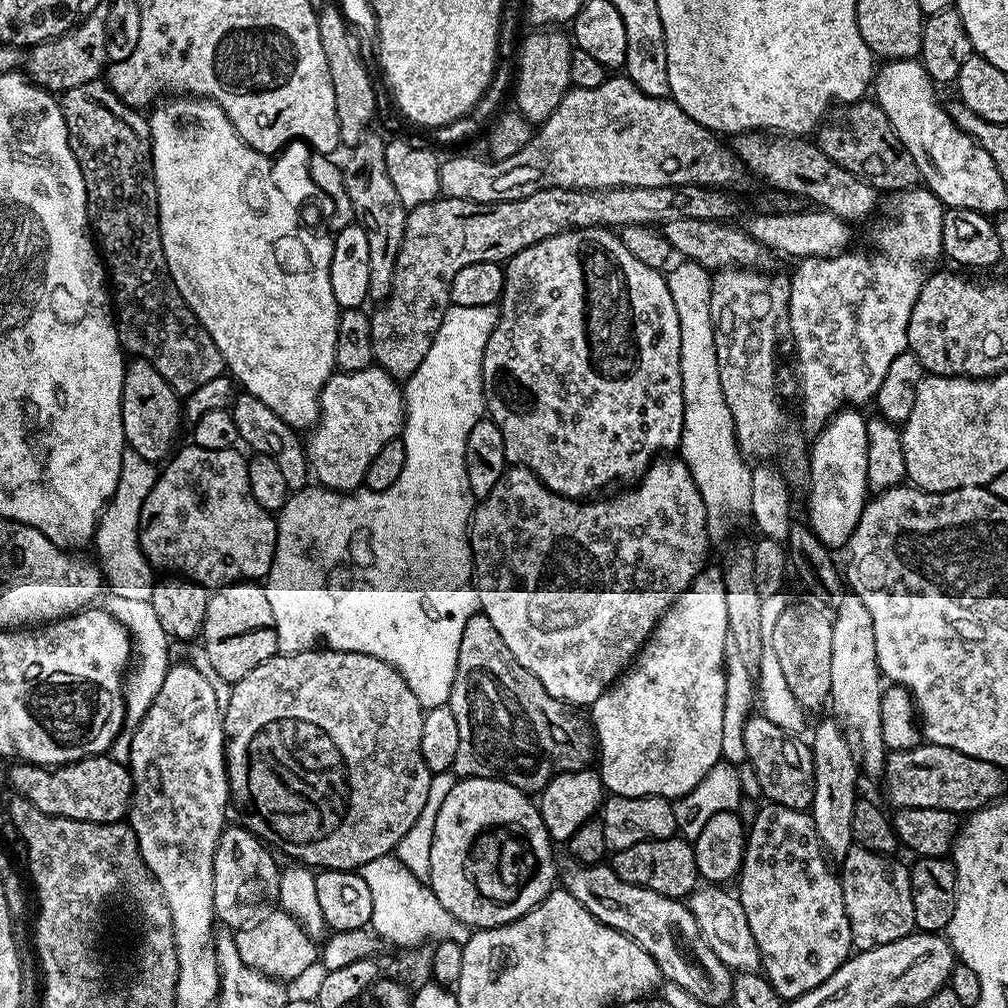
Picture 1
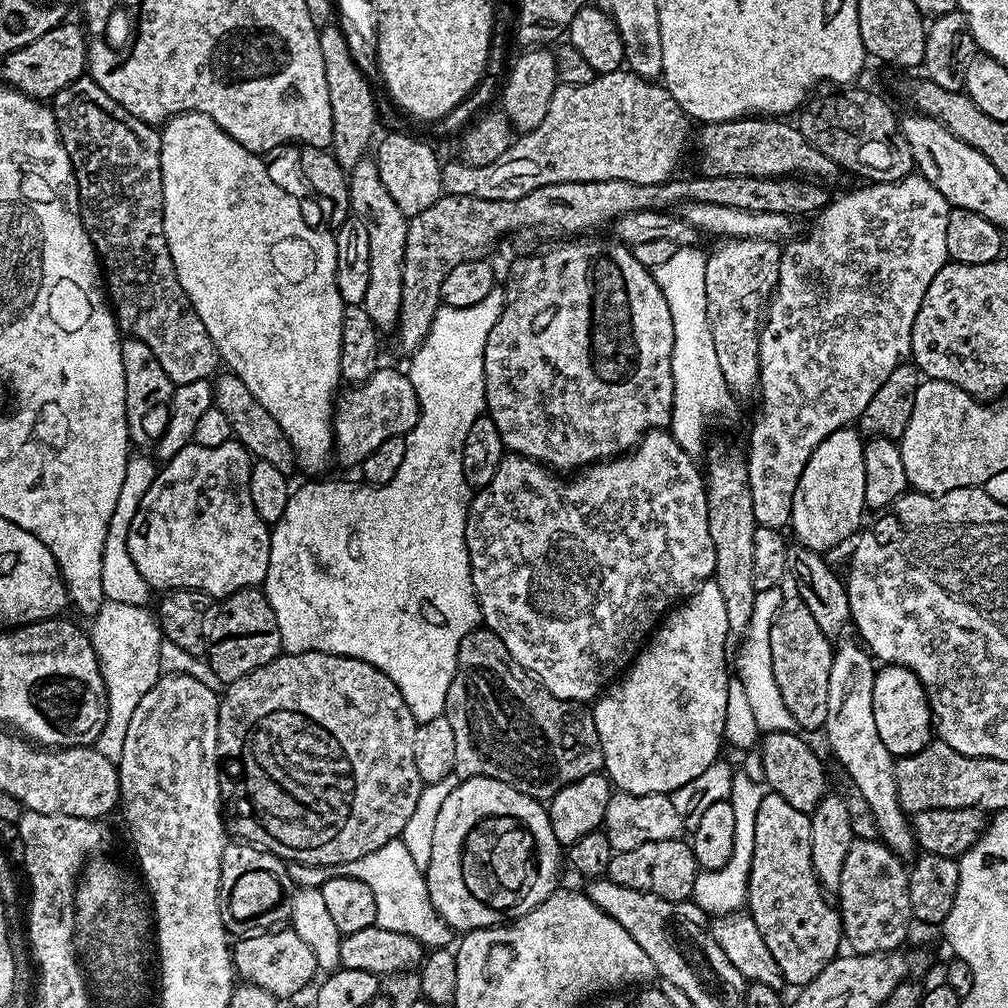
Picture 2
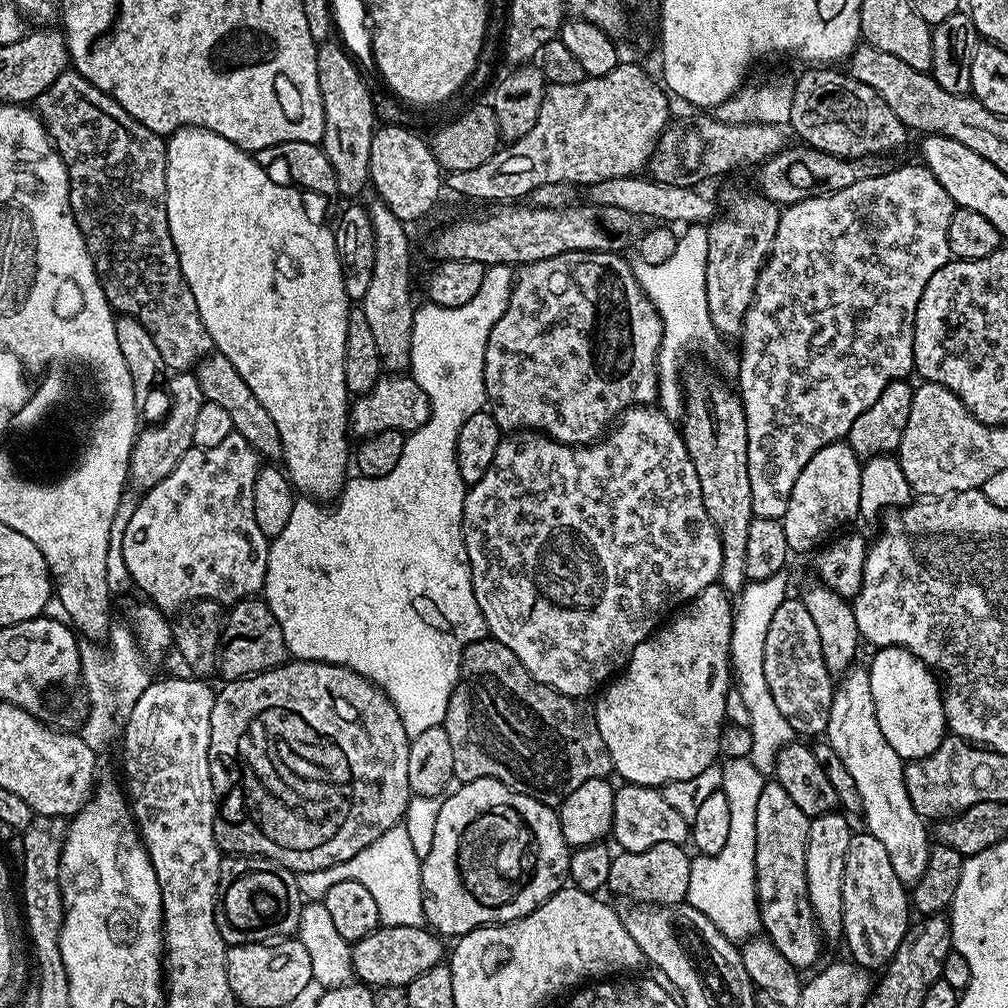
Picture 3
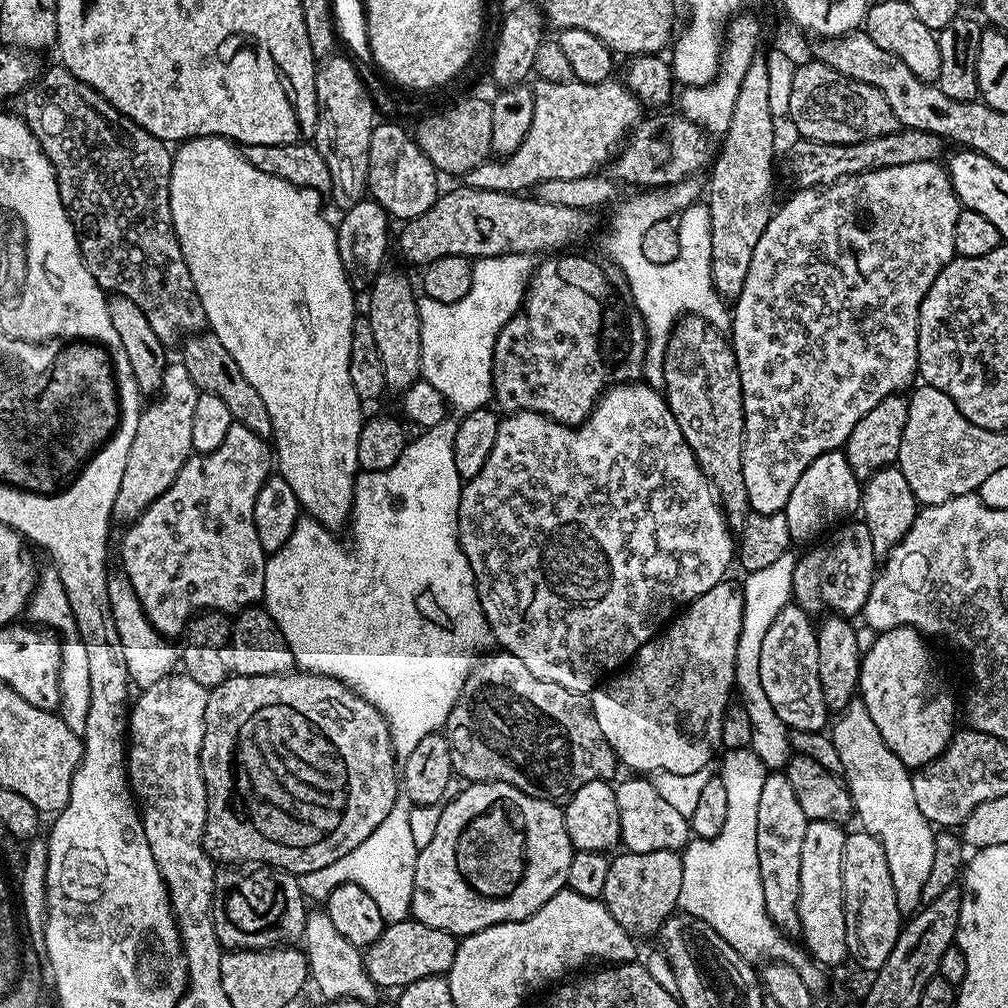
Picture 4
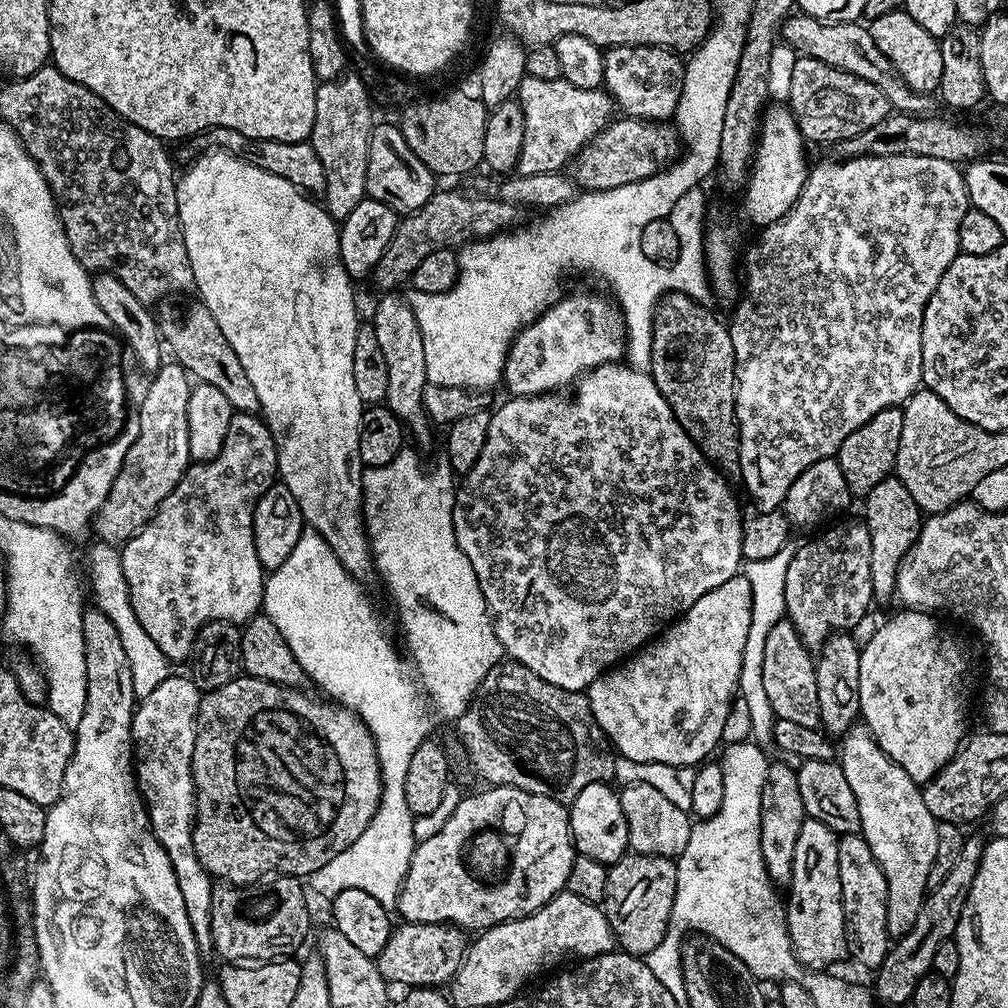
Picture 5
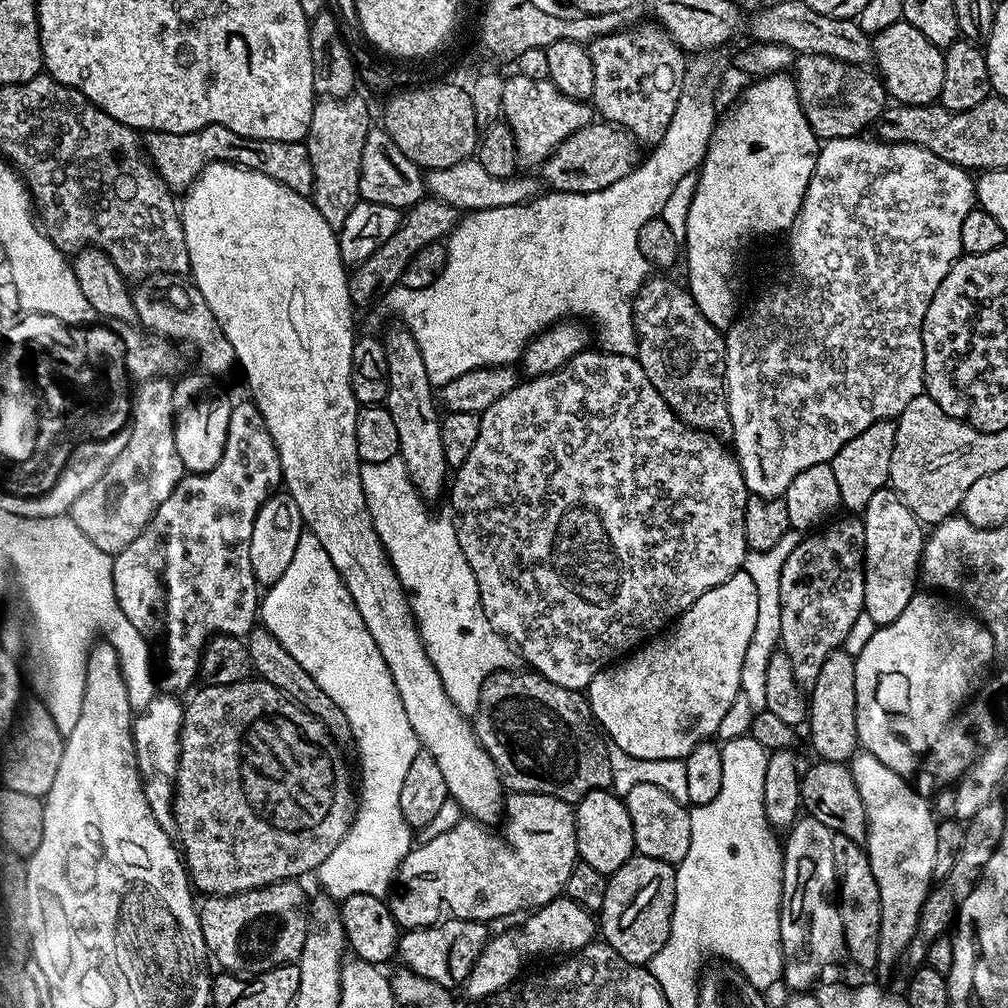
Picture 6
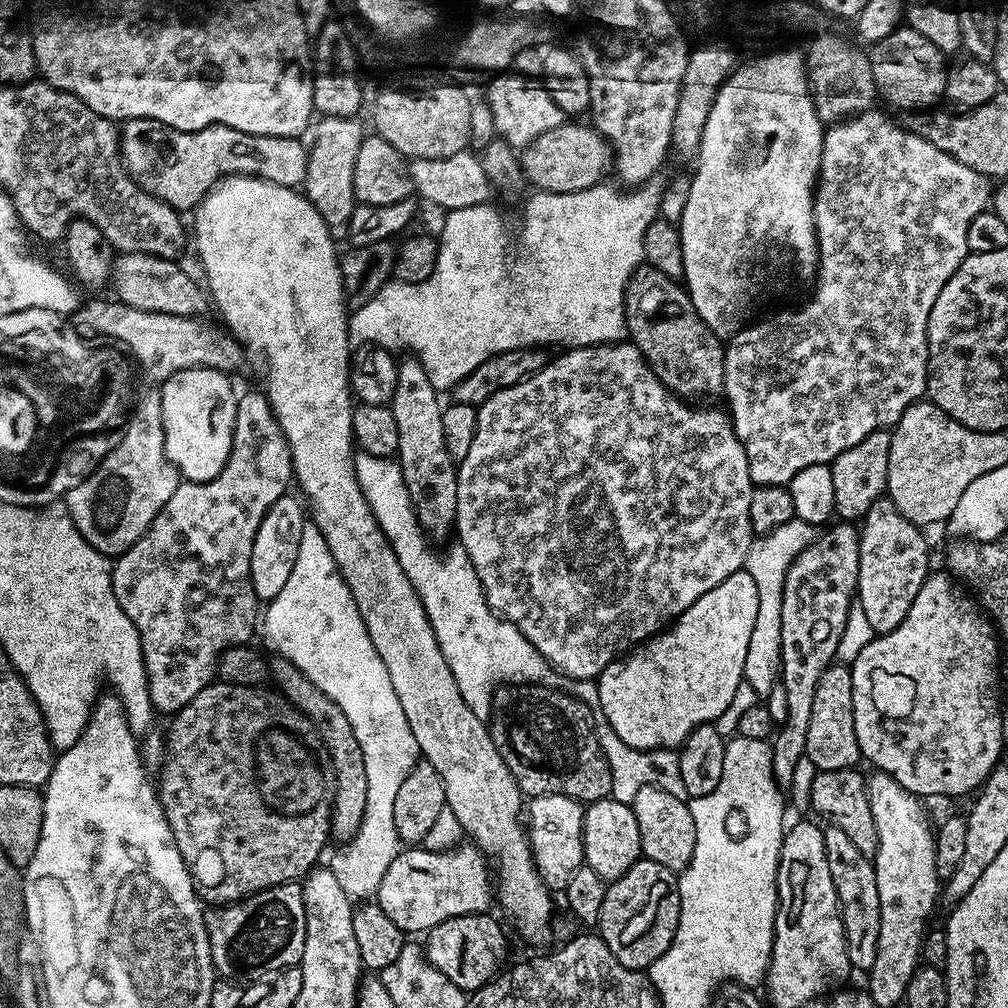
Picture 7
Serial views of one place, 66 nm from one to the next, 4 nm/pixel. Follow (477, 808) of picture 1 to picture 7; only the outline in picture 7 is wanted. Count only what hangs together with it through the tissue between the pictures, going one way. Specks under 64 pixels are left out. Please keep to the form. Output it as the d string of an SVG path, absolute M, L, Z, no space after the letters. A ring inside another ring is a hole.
M562 794L533 796L526 804L526 831L532 843L532 857L536 859L536 869L540 872L544 885L550 890L562 890L570 882L574 870L584 864L584 809L579 800ZM471 842L444 852L408 846L390 862L386 874L382 874L374 900L386 910L394 926L406 934L424 934L456 915L487 913L494 904L494 876L484 853Z

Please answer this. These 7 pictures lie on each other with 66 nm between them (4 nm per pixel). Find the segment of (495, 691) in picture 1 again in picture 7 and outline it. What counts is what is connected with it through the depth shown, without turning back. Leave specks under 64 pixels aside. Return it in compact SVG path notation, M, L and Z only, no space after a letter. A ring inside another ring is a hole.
M501 686L497 688L492 696L492 714L490 717L491 727L494 729L494 739L496 741L496 749L502 754L502 758L506 762L506 766L510 770L512 777L516 779L516 785L520 787L521 793L525 797L531 798L533 796L545 796L546 794L562 794L569 796L581 802L591 802L593 800L607 800L612 794L612 775L610 774L610 766L604 757L602 746L596 737L596 719L592 717L592 709L587 708L581 700L576 699L575 696L563 691L557 690L552 686ZM532 736L536 740L540 740L540 748L544 752L552 752L552 756L558 763L564 764L567 760L572 760L572 764L568 764L563 768L560 764L532 764Z

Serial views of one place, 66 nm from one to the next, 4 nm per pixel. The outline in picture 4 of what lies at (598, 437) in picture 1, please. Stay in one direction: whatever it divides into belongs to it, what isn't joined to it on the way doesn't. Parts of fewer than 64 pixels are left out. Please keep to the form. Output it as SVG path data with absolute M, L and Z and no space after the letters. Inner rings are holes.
M568 254L545 259L548 261L533 271L523 304L502 326L492 355L492 395L505 413L537 412L559 424L575 426L588 419L596 401L612 385L631 384L643 377L644 351L648 344L650 348L650 336L643 327L628 324L634 317L632 291L613 260L564 255Z

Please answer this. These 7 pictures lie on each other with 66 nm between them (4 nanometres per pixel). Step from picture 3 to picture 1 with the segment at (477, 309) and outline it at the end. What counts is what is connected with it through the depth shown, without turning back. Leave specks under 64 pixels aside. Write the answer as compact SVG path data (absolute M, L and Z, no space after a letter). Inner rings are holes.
M452 304L446 310L446 314L442 318L442 326L438 326L438 330L434 334L434 342L430 346L430 350L426 350L426 358L422 358L422 366L418 366L418 370L414 370L414 374L409 376L403 385L404 393L404 430L402 439L406 446L406 466L402 466L402 474L398 474L398 482L394 482L394 486L390 486L390 490L382 490L381 492L370 492L367 490L357 490L355 492L332 492L323 486L309 486L302 488L298 492L291 493L288 501L280 507L278 513L278 547L274 558L272 559L272 570L270 573L270 595L272 597L272 609L274 610L274 622L276 623L276 633L278 634L278 642L280 643L279 651L287 654L290 652L310 652L317 646L333 648L339 652L357 652L358 654L370 654L374 658L382 658L382 662L386 662L390 666L394 666L394 670L398 670L398 674L402 674L402 678L406 680L406 686L410 686L410 690L414 692L414 698L418 698L420 707L427 710L429 708L437 708L443 704L447 704L450 698L450 690L454 686L454 674L458 670L458 646L462 646L462 630L466 630L466 622L474 615L478 608L476 598L476 590L474 587L474 573L472 570L472 546L468 542L468 529L474 511L474 497L470 490L470 482L466 478L466 462L464 461L464 443L466 438L470 438L470 430L474 430L474 426L485 415L484 406L484 383L482 382L482 358L486 350L486 342L490 338L490 334L494 334L494 326L500 317L500 310L496 304L490 306L458 306Z

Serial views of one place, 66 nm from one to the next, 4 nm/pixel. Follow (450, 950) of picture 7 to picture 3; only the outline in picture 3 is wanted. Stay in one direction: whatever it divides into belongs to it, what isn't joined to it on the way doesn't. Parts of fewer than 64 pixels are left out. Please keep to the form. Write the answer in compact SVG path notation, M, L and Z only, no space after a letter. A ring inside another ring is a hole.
M390 926L378 927L375 928L370 934L366 934L366 938L355 941L352 944L352 970L357 981L363 982L369 986L375 986L376 988L385 988L386 986L398 986L399 988L406 988L410 981L413 981L419 974L422 974L423 971L430 970L431 966L438 965L443 961L443 958L446 954L446 948L444 952L443 939L437 934L434 933L431 929L428 929L424 926L412 927L412 926Z

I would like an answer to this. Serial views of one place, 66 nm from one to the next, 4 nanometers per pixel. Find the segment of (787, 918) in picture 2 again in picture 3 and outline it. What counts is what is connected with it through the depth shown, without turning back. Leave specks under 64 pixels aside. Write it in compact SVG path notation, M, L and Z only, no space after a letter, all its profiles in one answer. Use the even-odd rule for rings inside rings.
M775 778L769 779L764 785L762 794L758 797L758 810L754 818L756 827L756 900L760 903L760 926L766 933L767 939L772 945L798 970L805 970L820 956L820 944L822 937L820 928L816 925L816 919L810 906L810 898L806 890L806 846L808 845L808 822L810 817L802 814L782 790L782 786Z

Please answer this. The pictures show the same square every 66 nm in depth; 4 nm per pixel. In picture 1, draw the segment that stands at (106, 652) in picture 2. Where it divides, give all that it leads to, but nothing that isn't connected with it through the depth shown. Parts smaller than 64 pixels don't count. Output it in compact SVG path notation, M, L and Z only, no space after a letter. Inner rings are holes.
M107 593L103 600L102 607L104 611L110 613L116 621L124 624L124 628L127 629L133 644L134 665L125 677L124 684L124 731L117 737L110 749L113 760L116 760L119 764L127 765L130 756L129 742L131 734L141 724L146 711L153 704L154 698L158 696L158 692L161 690L163 682L165 682L168 669L171 667L170 647L172 647L172 644L165 630L159 625L151 601L131 600L131 598L119 597L112 593Z

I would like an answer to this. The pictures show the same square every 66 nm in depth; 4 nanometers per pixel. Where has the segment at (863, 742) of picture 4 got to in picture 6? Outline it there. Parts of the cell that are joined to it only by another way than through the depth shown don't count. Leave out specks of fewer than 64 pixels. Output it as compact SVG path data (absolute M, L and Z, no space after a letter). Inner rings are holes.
M860 750L852 757L850 767L854 774L854 786L862 794L862 806L866 806L868 838L866 851L870 858L870 870L874 870L874 882L878 882L878 898L882 902L882 922L878 926L878 968L888 972L899 960L905 959L914 930L918 930L918 918L934 883L934 853L938 842L937 813L923 795L907 780L902 779L886 762L880 762L874 754Z

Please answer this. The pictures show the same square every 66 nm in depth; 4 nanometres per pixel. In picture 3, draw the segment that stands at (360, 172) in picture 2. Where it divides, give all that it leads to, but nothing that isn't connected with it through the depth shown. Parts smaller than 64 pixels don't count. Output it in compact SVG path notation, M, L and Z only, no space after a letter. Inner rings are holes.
M379 198L367 205L370 226L374 226L374 278L366 290L362 307L366 322L374 334L383 371L404 374L410 368L412 327L416 308L412 304L412 244L408 241L405 221L400 220Z

